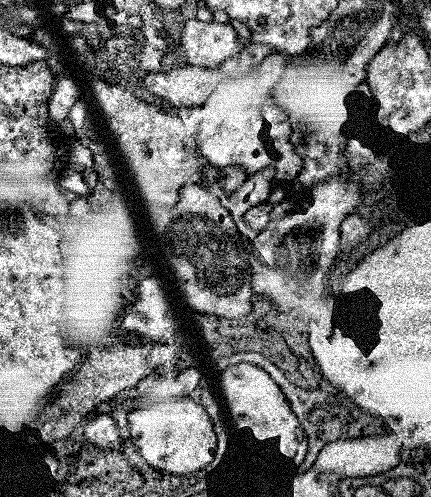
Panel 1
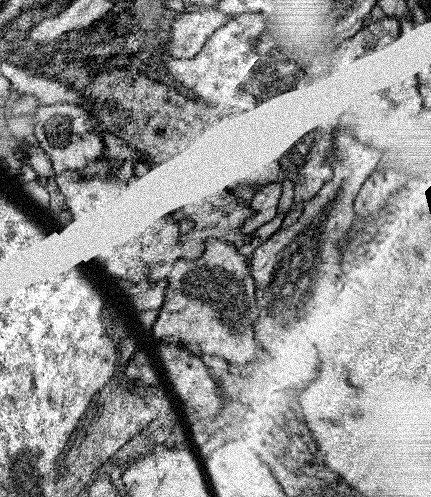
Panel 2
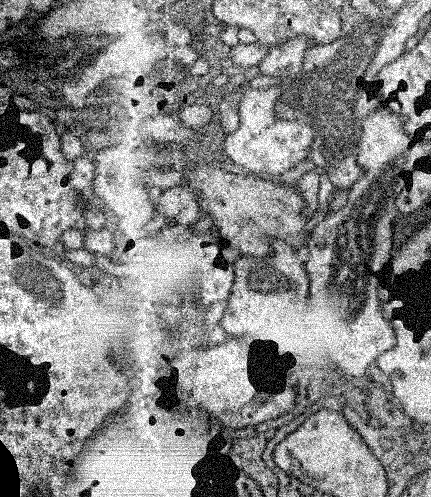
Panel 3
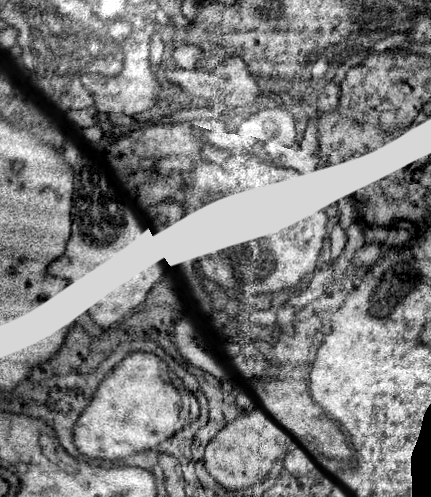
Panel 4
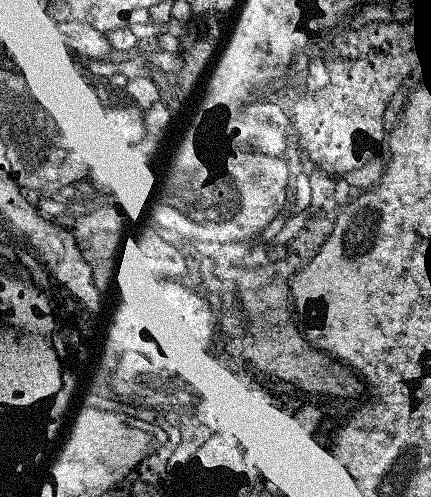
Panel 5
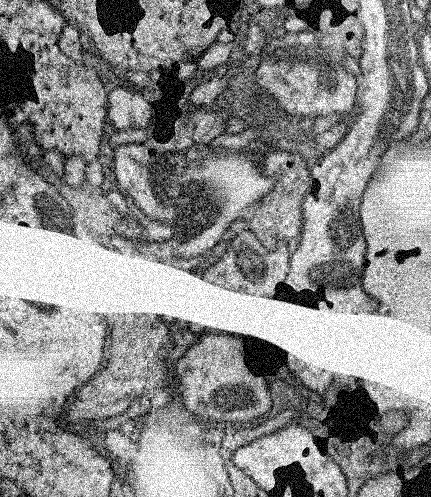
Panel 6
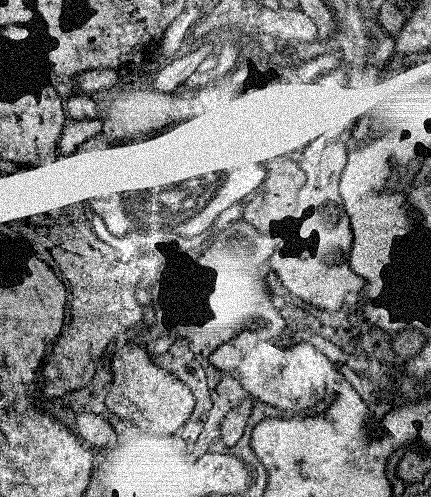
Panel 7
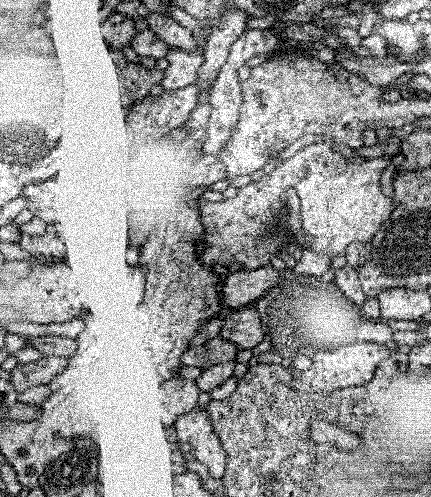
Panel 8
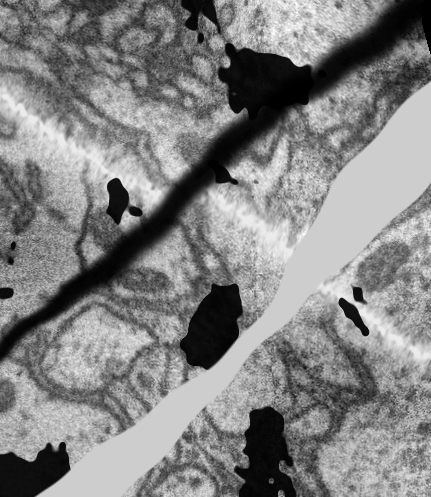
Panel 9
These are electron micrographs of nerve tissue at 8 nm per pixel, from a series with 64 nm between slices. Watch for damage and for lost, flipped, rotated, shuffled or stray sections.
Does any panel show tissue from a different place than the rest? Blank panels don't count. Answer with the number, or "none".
8

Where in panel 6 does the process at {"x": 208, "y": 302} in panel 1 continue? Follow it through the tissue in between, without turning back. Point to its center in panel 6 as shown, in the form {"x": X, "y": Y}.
{"x": 246, "y": 272}

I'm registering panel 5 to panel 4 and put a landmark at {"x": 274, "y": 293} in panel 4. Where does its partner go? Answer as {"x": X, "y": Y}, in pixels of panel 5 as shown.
{"x": 242, "y": 236}

